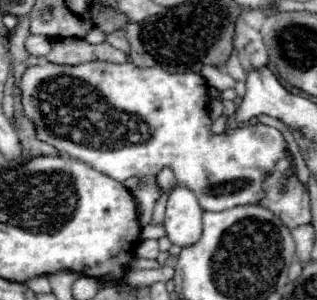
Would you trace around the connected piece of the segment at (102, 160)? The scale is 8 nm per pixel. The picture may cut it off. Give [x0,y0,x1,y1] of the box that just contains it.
[18,60,292,212]

